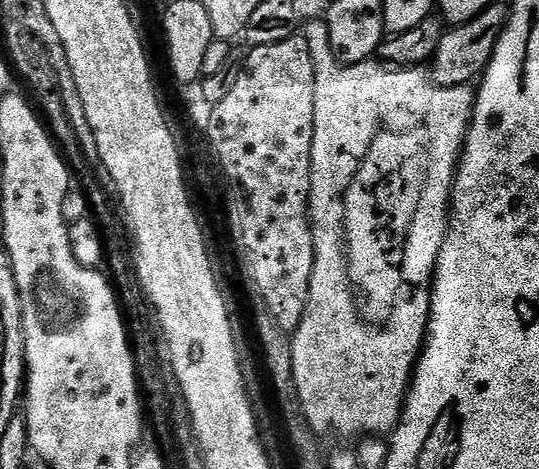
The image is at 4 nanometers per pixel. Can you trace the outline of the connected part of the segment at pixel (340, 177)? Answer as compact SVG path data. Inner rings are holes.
M319 20L319 22L311 22L311 23L309 23L309 24L308 24L308 26L307 26L307 27L305 27L305 26L306 26L306 25L304 25L304 26L303 26L303 27L302 27L302 30L301 30L301 37L302 37L302 38L304 38L304 40L306 40L306 42L307 42L307 43L308 43L308 44L309 44L309 48L310 48L310 49L311 49L311 59L312 59L312 60L313 60L313 68L314 68L314 69L315 69L315 111L314 111L314 112L313 112L313 156L312 156L312 157L311 157L311 178L310 178L310 204L309 204L309 206L308 206L308 211L309 211L309 217L310 217L310 220L311 220L311 230L312 230L312 231L313 231L313 232L314 232L314 268L313 268L313 276L312 276L312 277L311 277L311 287L310 287L310 288L309 288L309 300L308 300L308 301L307 301L307 307L306 307L306 308L305 308L305 316L304 316L304 317L303 317L303 319L302 319L302 320L301 320L301 324L300 324L300 325L299 325L299 326L298 326L298 328L296 328L296 329L295 329L295 331L293 331L293 337L292 337L292 339L291 339L291 342L292 342L292 356L293 356L293 380L294 380L294 381L295 381L295 384L296 384L296 392L297 392L297 396L298 396L298 397L299 397L299 400L300 400L300 406L301 406L301 408L302 408L302 409L303 409L303 412L304 412L304 415L305 415L305 417L307 417L307 420L308 420L308 423L309 423L309 424L310 424L310 426L311 426L311 428L312 428L312 429L313 429L313 430L314 430L314 432L315 432L315 434L316 434L316 435L319 435L319 436L323 436L323 434L336 434L336 436L337 436L337 437L339 437L339 438L353 438L353 440L359 440L359 439L361 439L361 438L363 438L363 437L364 437L364 436L387 436L387 435L390 435L390 434L391 434L391 433L392 433L392 431L394 431L394 429L395 429L395 427L396 427L396 426L398 426L398 424L399 424L399 419L400 419L400 418L402 418L402 417L403 417L403 403L404 403L404 402L406 402L406 401L407 401L407 391L408 391L408 390L410 390L410 389L411 389L411 379L412 379L412 377L413 377L413 375L414 375L414 373L415 373L415 363L416 363L416 362L418 362L418 360L419 360L419 356L420 356L420 350L421 350L421 347L422 347L422 345L423 345L423 343L424 343L424 341L425 341L425 330L424 330L424 327L423 327L423 326L422 326L422 325L419 325L419 326L415 326L415 308L423 308L423 310L427 310L427 309L430 309L430 306L431 306L431 284L432 284L432 281L433 281L433 279L434 279L434 277L435 277L435 265L436 265L436 264L437 264L437 263L439 263L439 253L440 253L440 252L441 252L441 248L442 248L442 247L443 247L443 242L444 242L444 241L445 241L445 239L446 239L446 238L447 238L447 232L448 232L448 229L449 229L449 207L450 207L450 204L451 204L451 191L452 191L452 189L453 189L453 187L454 187L454 184L455 184L455 171L456 171L456 169L457 169L457 167L458 167L458 165L459 165L459 155L460 155L460 154L462 154L462 153L463 153L463 143L464 143L464 142L466 142L466 141L467 141L467 130L468 130L468 128L469 128L469 127L470 127L470 126L471 126L471 119L472 119L472 117L473 117L473 115L474 115L474 113L475 113L475 95L476 95L476 91L475 91L475 90L474 90L474 89L472 89L472 87L471 87L471 86L470 86L470 85L466 85L466 86L439 86L439 85L438 85L438 83L436 83L436 82L435 82L435 79L434 79L434 77L432 77L432 75L431 75L431 74L430 74L430 73L428 73L428 71L427 71L427 74L426 74L426 72L425 72L425 71L423 71L423 70L421 70L421 69L423 69L423 68L419 68L419 69L415 69L415 68L390 68L390 69L391 69L391 70L386 70L386 68L385 68L385 67L383 67L383 66L382 66L382 64L381 64L381 63L379 63L379 60L368 60L368 61L365 61L365 62L362 62L362 63L361 63L361 64L353 64L353 65L352 65L352 66L345 66L345 65L343 65L343 63L342 63L342 62L338 62L338 60L337 60L337 59L336 59L336 58L335 58L335 53L334 53L334 52L333 52L333 51L332 51L332 50L331 50L331 45L330 45L330 44L329 44L329 32L328 32L328 31L327 31L327 23L326 23L326 21L323 21L323 20Z

